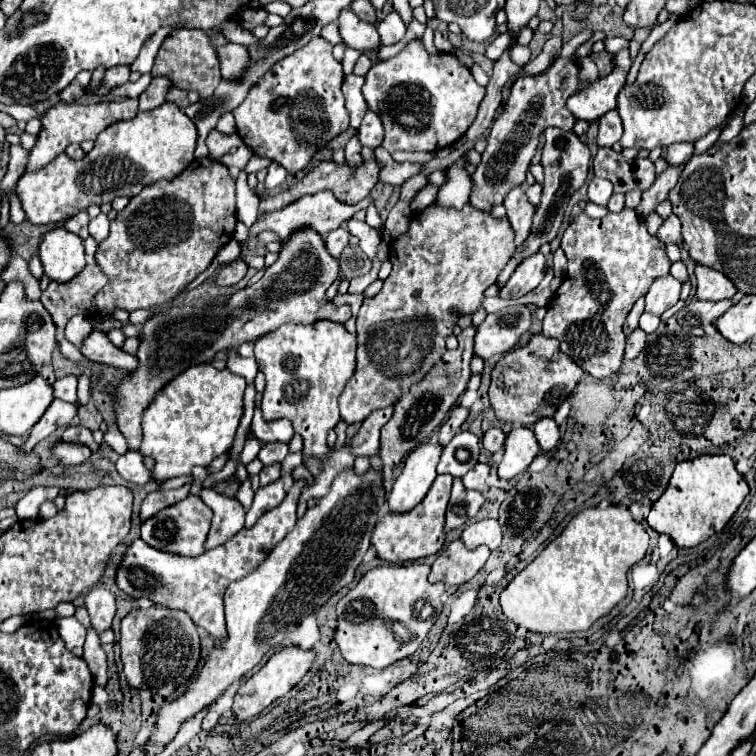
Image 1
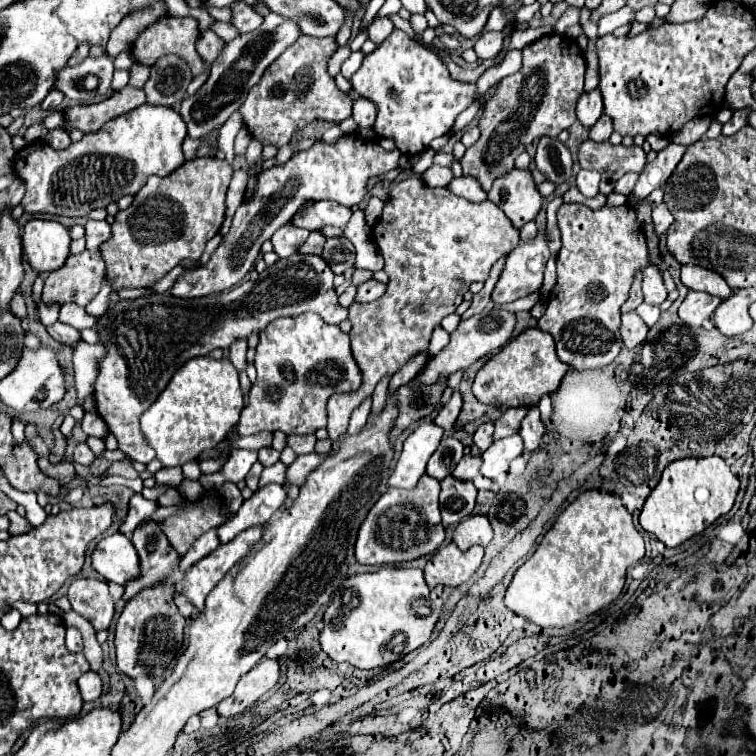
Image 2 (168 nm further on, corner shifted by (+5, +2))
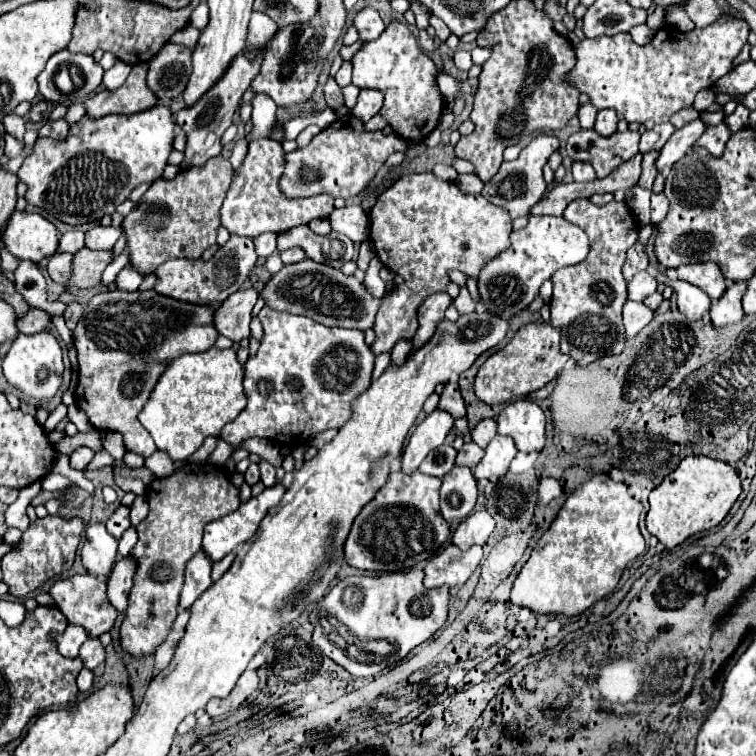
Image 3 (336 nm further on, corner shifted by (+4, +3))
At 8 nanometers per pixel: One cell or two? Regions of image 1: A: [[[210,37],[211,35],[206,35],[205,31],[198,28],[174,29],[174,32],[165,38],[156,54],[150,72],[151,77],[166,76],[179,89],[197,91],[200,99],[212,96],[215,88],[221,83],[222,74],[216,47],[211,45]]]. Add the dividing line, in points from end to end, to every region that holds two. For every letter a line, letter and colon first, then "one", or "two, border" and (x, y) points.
A: one

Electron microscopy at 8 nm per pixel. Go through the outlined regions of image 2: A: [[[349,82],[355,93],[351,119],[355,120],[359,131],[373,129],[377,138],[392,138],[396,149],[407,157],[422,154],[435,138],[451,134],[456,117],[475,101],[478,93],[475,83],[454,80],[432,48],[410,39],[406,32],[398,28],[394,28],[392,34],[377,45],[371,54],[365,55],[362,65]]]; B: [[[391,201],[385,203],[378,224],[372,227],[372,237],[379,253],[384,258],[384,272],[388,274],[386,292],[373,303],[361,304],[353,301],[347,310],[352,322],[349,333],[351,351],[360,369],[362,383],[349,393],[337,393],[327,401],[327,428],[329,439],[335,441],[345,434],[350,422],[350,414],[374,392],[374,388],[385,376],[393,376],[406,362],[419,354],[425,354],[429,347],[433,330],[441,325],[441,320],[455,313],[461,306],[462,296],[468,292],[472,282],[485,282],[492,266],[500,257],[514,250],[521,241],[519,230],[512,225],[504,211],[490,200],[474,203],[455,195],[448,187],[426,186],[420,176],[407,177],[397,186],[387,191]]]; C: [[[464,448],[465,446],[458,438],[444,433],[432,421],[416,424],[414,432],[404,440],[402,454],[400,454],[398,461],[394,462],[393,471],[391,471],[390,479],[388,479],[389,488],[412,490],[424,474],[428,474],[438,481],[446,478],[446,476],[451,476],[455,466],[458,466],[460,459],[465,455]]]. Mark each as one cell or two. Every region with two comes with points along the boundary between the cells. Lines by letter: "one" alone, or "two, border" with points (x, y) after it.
A: two, border (355, 95), (366, 97), (374, 104), (376, 116), (373, 128)
B: one
C: two, border (445, 433), (427, 459), (425, 465), (426, 473)

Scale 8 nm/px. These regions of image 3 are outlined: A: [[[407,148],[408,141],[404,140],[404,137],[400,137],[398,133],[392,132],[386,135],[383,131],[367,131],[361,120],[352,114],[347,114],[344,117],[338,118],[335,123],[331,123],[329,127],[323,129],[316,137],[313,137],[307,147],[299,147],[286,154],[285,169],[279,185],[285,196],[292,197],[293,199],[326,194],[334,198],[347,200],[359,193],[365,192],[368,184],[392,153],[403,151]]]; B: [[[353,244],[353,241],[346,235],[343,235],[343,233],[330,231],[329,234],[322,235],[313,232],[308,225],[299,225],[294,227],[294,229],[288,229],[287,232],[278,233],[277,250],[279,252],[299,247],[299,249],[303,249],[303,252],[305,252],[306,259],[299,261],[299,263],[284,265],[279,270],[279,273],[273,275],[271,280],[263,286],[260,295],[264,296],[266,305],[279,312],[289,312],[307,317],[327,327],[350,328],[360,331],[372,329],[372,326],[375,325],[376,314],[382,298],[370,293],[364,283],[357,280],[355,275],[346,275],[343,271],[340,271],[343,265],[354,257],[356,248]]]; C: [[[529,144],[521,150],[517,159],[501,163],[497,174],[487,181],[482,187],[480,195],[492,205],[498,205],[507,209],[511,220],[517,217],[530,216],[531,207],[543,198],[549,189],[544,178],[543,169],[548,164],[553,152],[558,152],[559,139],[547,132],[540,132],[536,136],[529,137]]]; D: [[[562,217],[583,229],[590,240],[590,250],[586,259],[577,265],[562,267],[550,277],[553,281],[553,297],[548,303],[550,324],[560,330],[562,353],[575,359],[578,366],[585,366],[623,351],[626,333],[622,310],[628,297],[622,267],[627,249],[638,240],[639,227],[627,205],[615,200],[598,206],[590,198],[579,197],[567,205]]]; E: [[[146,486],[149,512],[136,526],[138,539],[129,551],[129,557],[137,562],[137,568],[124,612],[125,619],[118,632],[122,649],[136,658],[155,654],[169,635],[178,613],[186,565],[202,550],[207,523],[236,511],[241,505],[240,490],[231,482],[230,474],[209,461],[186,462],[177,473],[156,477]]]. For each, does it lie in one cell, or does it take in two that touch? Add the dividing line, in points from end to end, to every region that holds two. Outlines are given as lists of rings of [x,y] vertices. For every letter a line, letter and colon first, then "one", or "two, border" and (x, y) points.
A: one
B: two, border (306, 259), (311, 258), (317, 262), (322, 262), (339, 269)
C: one
D: one
E: one

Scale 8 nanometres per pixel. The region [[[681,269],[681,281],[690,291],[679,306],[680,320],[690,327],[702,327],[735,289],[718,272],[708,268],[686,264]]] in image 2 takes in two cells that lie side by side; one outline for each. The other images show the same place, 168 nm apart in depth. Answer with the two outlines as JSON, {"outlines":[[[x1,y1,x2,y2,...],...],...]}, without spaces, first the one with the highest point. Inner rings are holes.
{"outlines":[[[686,264,681,267,680,278,690,291,700,291,726,300,735,289,718,274,708,268]],[[689,291,688,296,679,306,682,323,690,327,702,327,705,320,713,317,714,311,723,302,718,297,700,291]]]}

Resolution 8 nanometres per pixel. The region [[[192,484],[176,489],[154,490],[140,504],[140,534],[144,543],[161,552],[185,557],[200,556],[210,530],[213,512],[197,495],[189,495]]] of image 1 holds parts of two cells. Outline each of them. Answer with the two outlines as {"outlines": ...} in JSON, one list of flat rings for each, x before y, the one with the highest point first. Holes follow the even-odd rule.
{"outlines":[[[185,484,176,489,158,489,154,490,147,497,144,498,143,503,140,504,141,512,139,512,139,518,141,522,147,519,151,519,152,516,161,512,167,507,173,506,184,500,187,495,190,494,192,484]],[[187,495,184,500,167,507,144,520,140,526,141,540,161,552,185,557,200,556,204,551,204,540,210,530,213,512,197,495]]]}

